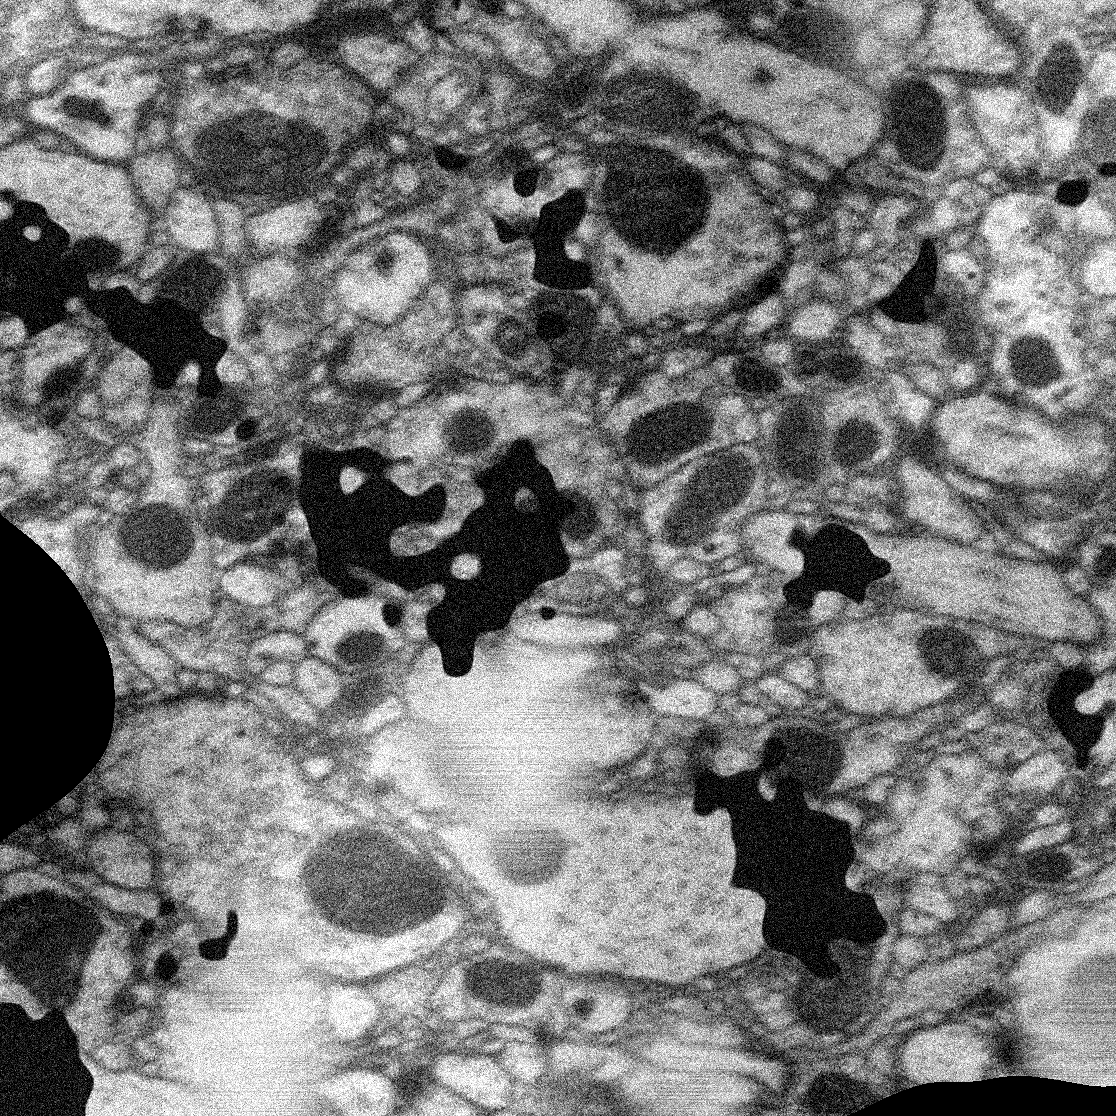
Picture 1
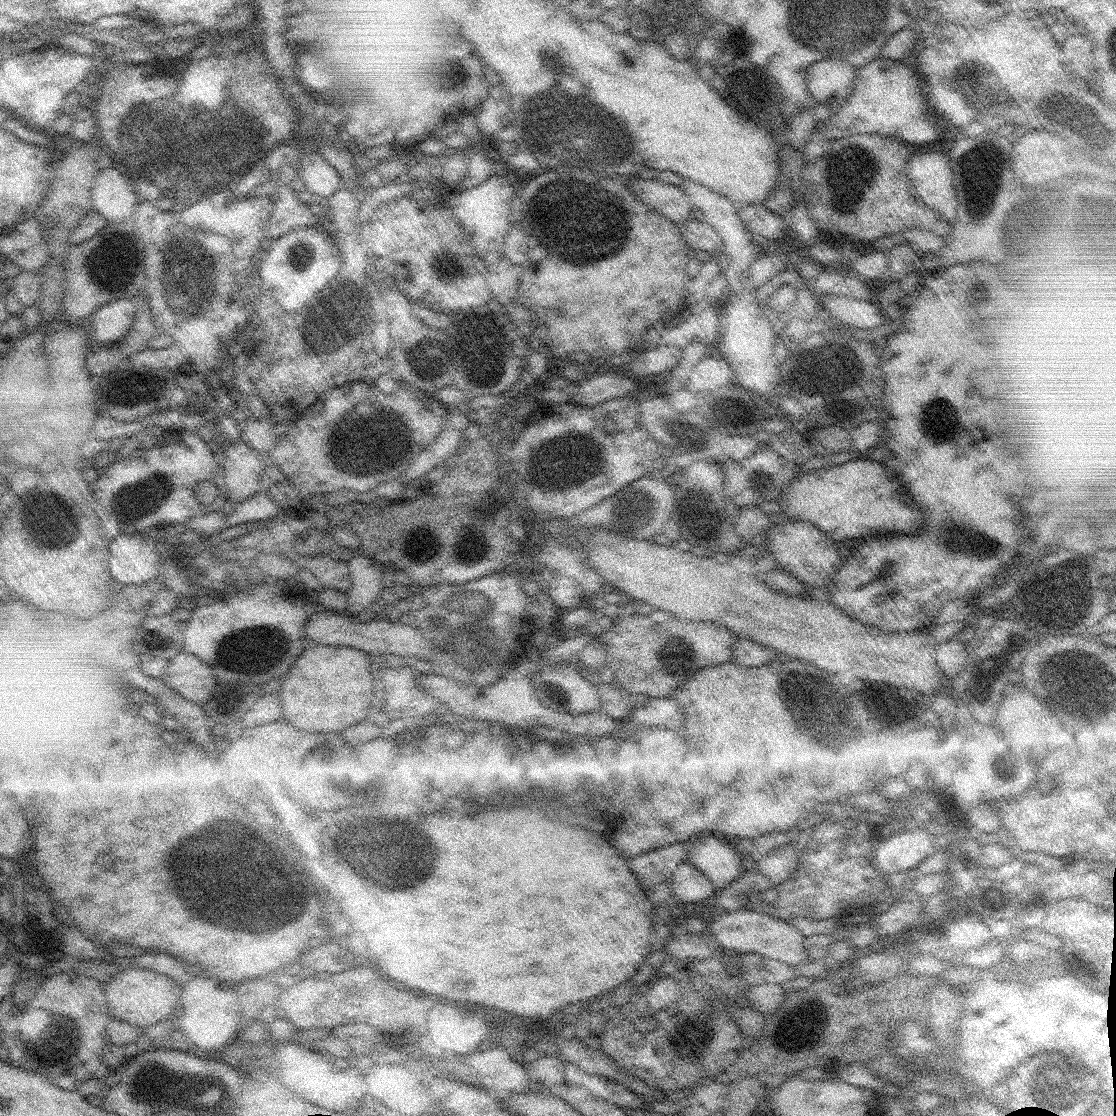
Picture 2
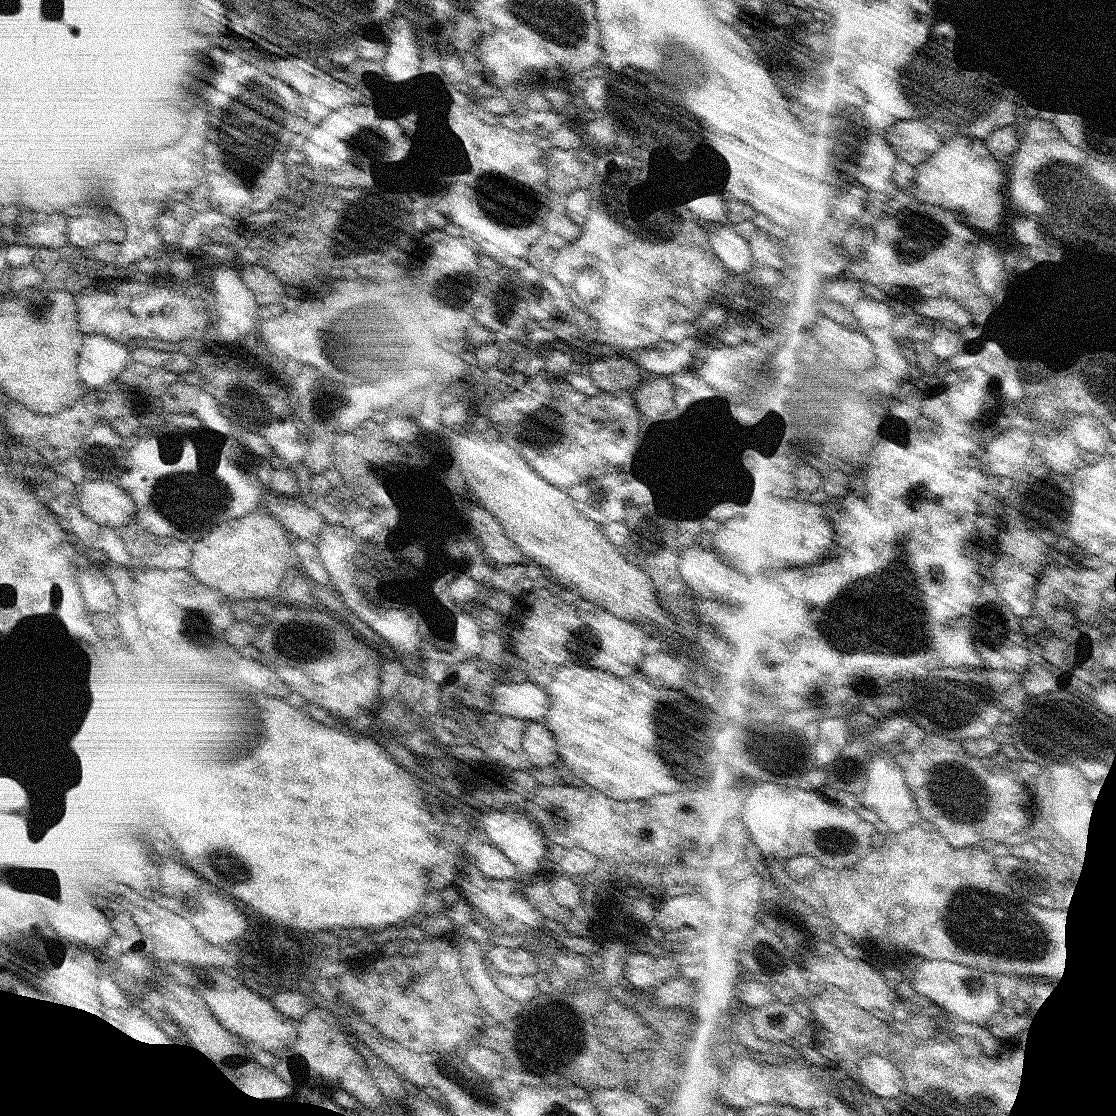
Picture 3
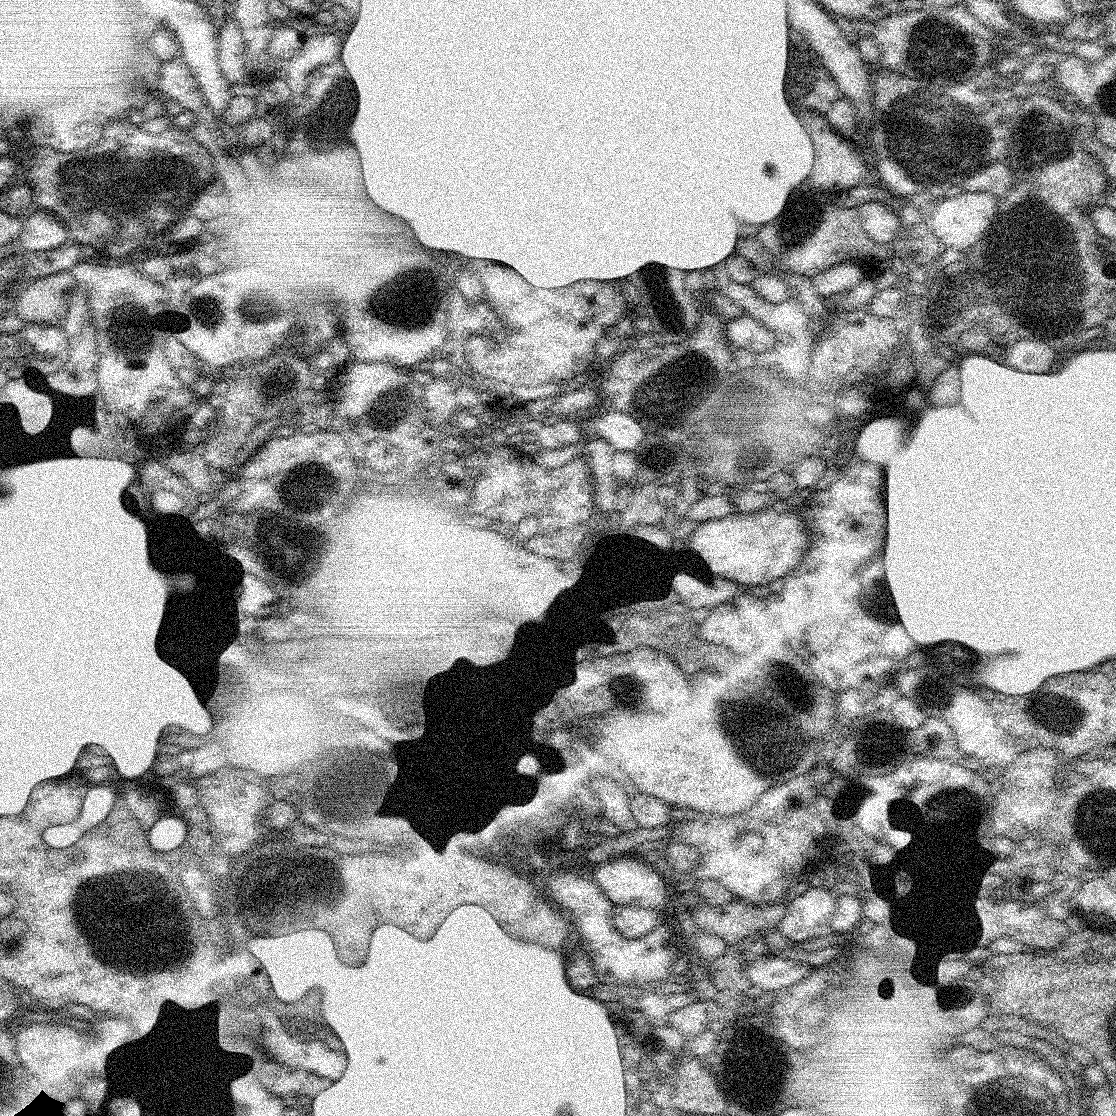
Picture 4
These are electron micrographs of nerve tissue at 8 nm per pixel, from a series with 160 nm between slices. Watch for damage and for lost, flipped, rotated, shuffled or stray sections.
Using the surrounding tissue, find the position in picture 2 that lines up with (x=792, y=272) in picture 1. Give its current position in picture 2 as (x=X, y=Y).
(x=709, y=317)

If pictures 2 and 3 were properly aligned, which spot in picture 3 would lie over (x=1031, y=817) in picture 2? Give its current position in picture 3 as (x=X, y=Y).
(x=839, y=897)

